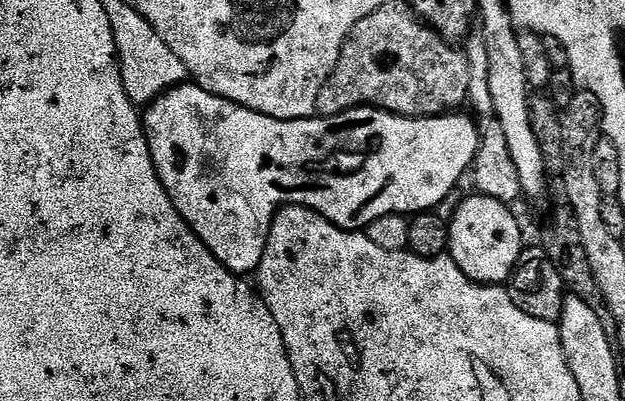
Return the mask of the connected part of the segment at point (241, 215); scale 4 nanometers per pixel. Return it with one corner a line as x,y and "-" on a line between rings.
181,84
164,91
160,97
143,111
142,125
144,135
150,148
150,156
154,160
154,168
158,172
160,182
166,188
174,208
186,220
186,224
210,248
210,252
226,269
234,274
248,276
248,273
259,271
262,252
266,252
266,240
270,236
272,221
277,209
282,206
305,206
307,210
313,210
315,214
322,215
343,230
363,231
378,216
387,214
403,214
411,216
425,212
435,211
436,205
450,192
461,185
460,177
471,171
475,161
476,153
480,147
481,131
464,115
464,112
453,112
451,114
436,114
432,118
407,118
401,114
391,114
385,110
375,110
372,106
359,106
353,110
347,110
344,114
322,118
313,116
311,118
295,118
294,120
278,120
270,116
262,116
262,112
254,112
250,108
240,106
237,102
226,100
222,96
214,96
195,84

